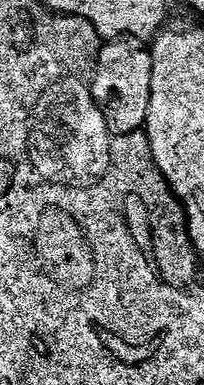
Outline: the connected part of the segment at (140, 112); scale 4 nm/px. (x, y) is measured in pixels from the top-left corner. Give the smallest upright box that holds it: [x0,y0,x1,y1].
[90,37,152,137]

